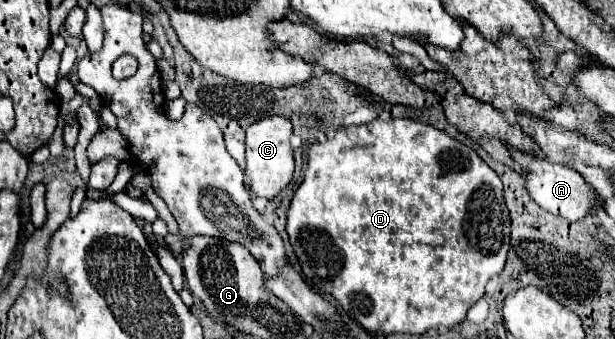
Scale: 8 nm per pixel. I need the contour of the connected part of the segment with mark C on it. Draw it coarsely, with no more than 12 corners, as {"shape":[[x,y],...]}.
{"shape":[[266,117],[246,129],[246,177],[276,197],[294,175],[292,123]]}

